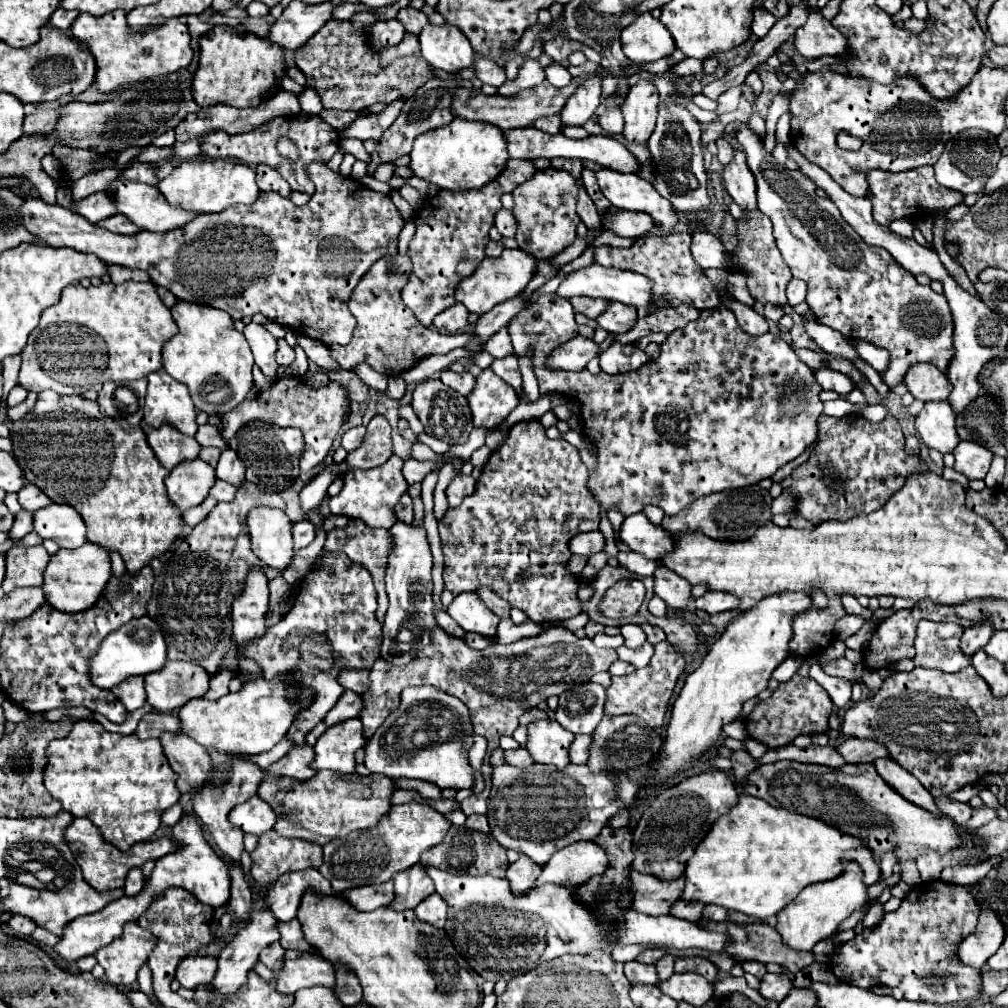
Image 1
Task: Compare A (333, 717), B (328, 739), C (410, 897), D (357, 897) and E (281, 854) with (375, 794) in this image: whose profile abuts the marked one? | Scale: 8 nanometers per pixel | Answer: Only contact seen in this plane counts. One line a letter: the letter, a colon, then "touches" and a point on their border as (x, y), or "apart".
A: apart
B: touches (335, 771)
C: apart
D: apart
E: touches (296, 838)

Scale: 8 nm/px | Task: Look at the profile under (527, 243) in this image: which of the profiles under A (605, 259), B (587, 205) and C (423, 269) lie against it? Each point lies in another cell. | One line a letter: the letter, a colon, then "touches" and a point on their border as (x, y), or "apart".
A: apart
B: touches (576, 204)
C: touches (524, 181)

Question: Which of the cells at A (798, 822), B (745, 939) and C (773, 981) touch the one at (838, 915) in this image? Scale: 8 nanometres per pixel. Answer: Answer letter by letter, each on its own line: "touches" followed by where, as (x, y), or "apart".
A: touches (827, 880)
B: touches (785, 942)
C: apart

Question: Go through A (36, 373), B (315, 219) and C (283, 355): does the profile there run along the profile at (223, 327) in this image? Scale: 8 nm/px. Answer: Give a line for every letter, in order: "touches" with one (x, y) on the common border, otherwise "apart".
A: touches (170, 337)
B: touches (208, 306)
C: apart

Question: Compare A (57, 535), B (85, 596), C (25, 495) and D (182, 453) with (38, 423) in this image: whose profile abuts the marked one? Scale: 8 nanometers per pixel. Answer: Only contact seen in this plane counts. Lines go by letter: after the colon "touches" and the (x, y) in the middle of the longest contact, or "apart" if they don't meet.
A: touches (78, 514)
B: touches (99, 545)
C: touches (42, 490)
D: touches (152, 449)

